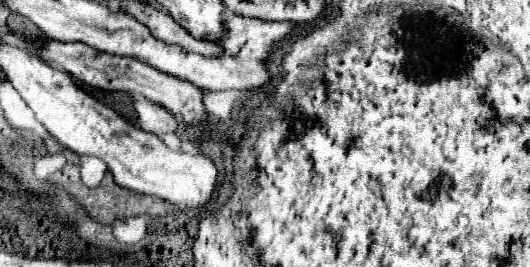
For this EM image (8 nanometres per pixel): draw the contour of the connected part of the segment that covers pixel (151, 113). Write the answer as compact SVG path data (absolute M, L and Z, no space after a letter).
M135 101L135 109L139 115L141 129L155 133L155 135L165 135L165 133L177 133L177 121L175 117L165 111L159 105L151 105L147 101Z

